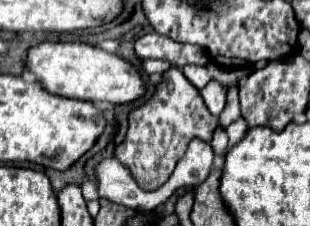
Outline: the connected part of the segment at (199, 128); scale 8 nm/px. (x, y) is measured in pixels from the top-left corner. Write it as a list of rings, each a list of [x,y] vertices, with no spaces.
[[[170,68],[152,100],[130,112],[130,128],[126,140],[116,148],[116,158],[132,170],[138,186],[144,190],[156,190],[172,176],[190,140],[200,138],[210,142],[216,128],[218,118],[208,112],[200,92],[186,80],[180,68]]]

